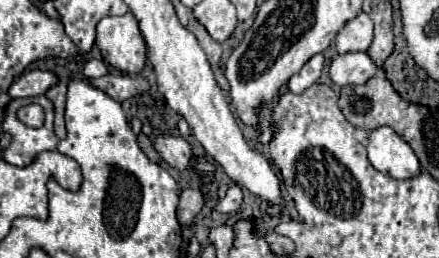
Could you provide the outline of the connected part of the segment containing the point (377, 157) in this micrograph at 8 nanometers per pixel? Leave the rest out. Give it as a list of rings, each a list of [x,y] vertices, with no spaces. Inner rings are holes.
[[[379,127],[369,133],[371,165],[395,179],[411,179],[421,173],[421,165],[409,143],[405,143],[391,127]]]

